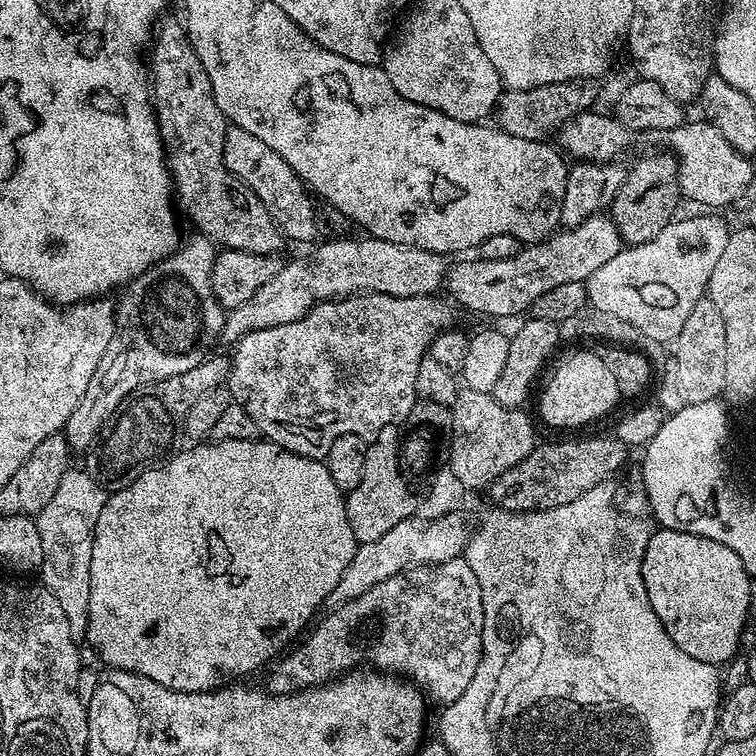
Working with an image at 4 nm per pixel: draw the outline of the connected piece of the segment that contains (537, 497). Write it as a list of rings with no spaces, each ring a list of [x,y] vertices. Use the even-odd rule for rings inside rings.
[[[615,435],[588,436],[585,440],[560,440],[557,444],[537,443],[532,453],[522,458],[516,466],[510,466],[506,474],[498,474],[494,482],[489,484],[486,495],[493,500],[495,507],[502,512],[541,512],[554,506],[566,506],[566,502],[574,502],[586,490],[594,490],[594,486],[605,483],[624,464],[629,449]]]

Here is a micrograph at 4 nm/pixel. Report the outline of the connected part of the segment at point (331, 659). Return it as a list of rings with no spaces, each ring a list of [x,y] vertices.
[[[457,558],[441,564],[419,564],[378,582],[378,586],[370,586],[366,594],[358,594],[358,598],[325,611],[315,621],[316,629],[312,633],[309,631],[291,651],[279,657],[280,665],[273,670],[266,688],[277,696],[287,696],[302,688],[313,688],[337,674],[371,666],[385,674],[407,678],[431,703],[433,700],[439,706],[447,706],[459,698],[462,690],[466,690],[474,670],[478,668],[483,625],[482,586],[478,586],[478,578],[474,570],[470,570],[467,560]]]

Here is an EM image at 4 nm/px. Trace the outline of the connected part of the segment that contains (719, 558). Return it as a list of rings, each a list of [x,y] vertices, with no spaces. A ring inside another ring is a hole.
[[[657,527],[642,558],[642,578],[650,606],[678,650],[686,650],[686,654],[698,658],[698,662],[717,666],[723,666],[739,650],[744,627],[748,624],[748,611],[752,608],[754,580],[746,566],[742,566],[742,558],[738,558],[730,546],[722,546],[722,542],[714,542],[714,538]]]

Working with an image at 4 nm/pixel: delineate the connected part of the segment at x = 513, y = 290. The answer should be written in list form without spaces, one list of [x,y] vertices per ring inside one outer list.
[[[601,214],[598,216],[591,216],[590,218],[586,218],[586,222],[582,222],[573,228],[564,228],[563,230],[557,231],[555,234],[549,236],[548,239],[542,240],[538,244],[524,246],[518,254],[514,255],[514,258],[505,258],[501,261],[486,261],[479,258],[473,258],[473,260],[464,260],[468,258],[457,259],[460,261],[458,261],[457,264],[453,263],[448,269],[448,275],[446,277],[446,292],[448,288],[449,294],[447,293],[447,295],[451,297],[451,299],[455,301],[457,305],[460,303],[462,307],[469,308],[470,311],[477,312],[477,314],[480,316],[516,316],[519,314],[519,312],[527,313],[529,309],[531,309],[534,298],[538,298],[542,294],[546,294],[546,290],[554,290],[554,286],[563,286],[565,282],[588,281],[596,270],[601,269],[606,262],[610,261],[610,258],[614,258],[616,255],[618,255],[621,249],[622,241],[620,235],[618,234],[618,230],[614,226],[611,215]]]

